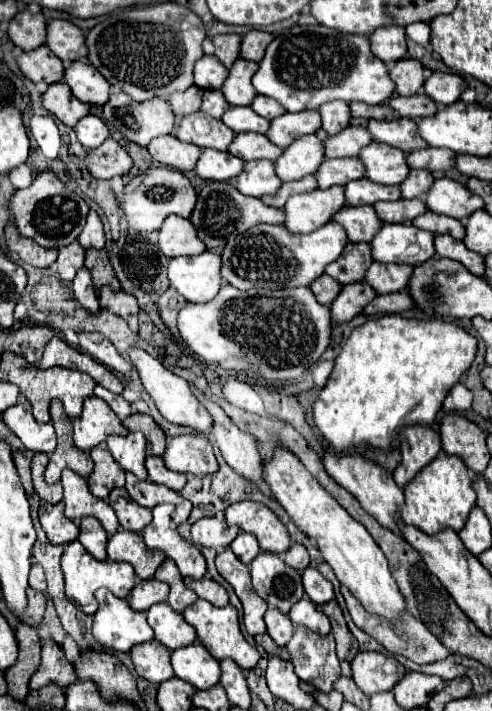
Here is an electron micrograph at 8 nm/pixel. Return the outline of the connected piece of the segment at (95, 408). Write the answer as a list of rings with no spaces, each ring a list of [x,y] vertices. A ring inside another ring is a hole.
[[[98,397],[84,401],[84,411],[72,421],[74,443],[80,451],[90,451],[100,445],[108,435],[128,435],[128,429],[120,423],[114,411]]]

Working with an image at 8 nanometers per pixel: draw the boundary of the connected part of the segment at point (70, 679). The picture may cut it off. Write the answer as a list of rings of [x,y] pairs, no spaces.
[[[46,641],[42,647],[42,663],[38,671],[30,679],[30,691],[42,689],[50,683],[58,683],[58,687],[68,687],[76,681],[76,671],[74,667],[66,661],[64,651],[60,645]]]

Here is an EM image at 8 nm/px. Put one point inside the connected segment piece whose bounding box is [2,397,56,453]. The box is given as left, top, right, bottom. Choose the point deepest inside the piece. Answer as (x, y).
(39, 438)

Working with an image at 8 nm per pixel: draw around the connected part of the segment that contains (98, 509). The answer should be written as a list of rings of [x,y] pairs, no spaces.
[[[66,469],[66,471],[62,471],[62,485],[64,485],[62,501],[66,505],[64,515],[70,521],[80,521],[82,517],[92,515],[102,523],[102,527],[106,529],[108,535],[114,535],[118,531],[118,519],[116,519],[114,509],[106,501],[102,501],[90,493],[84,477]]]

